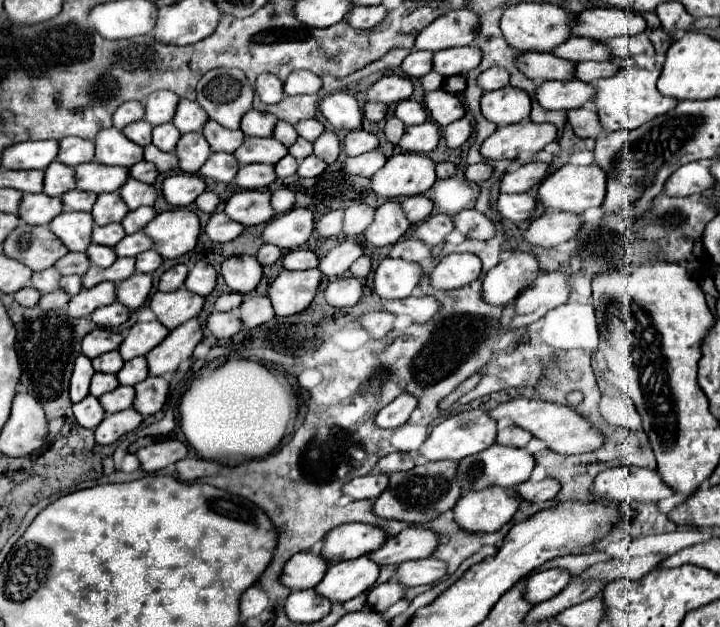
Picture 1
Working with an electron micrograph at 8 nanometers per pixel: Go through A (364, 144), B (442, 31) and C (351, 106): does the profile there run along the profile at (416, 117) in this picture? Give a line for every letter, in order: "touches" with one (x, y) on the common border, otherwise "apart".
A: apart
B: apart
C: apart

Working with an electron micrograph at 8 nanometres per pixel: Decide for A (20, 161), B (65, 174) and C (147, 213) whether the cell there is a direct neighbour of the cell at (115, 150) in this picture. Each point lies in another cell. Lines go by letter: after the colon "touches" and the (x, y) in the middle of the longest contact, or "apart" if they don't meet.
A: apart
B: apart
C: apart

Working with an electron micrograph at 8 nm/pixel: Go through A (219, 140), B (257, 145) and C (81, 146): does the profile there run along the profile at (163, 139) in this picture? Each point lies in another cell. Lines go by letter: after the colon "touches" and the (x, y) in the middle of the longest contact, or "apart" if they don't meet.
A: apart
B: apart
C: apart

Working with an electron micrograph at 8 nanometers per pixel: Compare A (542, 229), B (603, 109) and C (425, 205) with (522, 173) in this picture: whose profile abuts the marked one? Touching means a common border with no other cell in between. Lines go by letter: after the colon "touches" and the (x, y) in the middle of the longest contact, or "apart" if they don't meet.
A: apart
B: apart
C: apart

